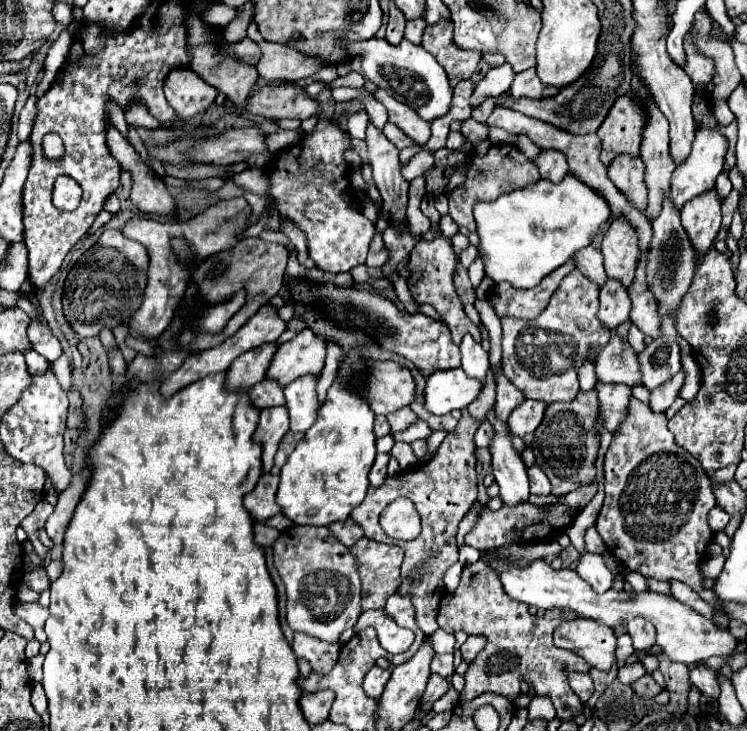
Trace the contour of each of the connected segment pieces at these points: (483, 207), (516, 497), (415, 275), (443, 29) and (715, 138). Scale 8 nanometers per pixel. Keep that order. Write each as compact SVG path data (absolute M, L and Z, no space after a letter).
M567 174L559 184L539 180L501 194L493 202L477 202L473 216L485 276L493 282L509 282L515 288L531 288L537 286L545 274L571 260L579 248L591 244L601 224L609 220L609 206L599 194L593 194L589 186L581 184L573 174Z
M495 406L489 408L485 414L485 420L493 426L495 436L489 442L489 454L493 458L491 468L495 474L495 482L499 482L499 496L505 504L517 504L525 502L529 498L529 480L527 480L527 468L521 460L521 454L513 448L509 430L505 422L497 418Z
M443 236L435 238L435 240L421 240L415 244L415 248L411 250L411 256L409 256L409 270L411 270L411 276L409 276L409 290L411 290L411 296L417 304L429 304L437 310L437 314L443 318L443 322L447 324L447 328L451 330L453 334L453 342L455 344L461 344L463 336L465 334L471 334L477 342L481 340L479 336L479 330L477 326L467 318L467 314L463 312L463 304L455 292L455 286L453 286L453 272L455 272L455 254L453 254L453 248L451 248L451 242Z
M441 20L433 26L427 26L425 32L423 32L421 46L429 54L435 56L435 60L447 72L449 84L455 86L457 82L465 80L465 78L471 78L475 74L477 64L481 60L481 52L459 48L453 42L451 30L453 30L453 26L451 26L449 20Z
M699 130L693 146L691 146L691 154L675 168L673 178L671 178L671 192L669 192L669 200L673 202L673 206L677 210L683 208L685 202L709 192L715 188L715 180L723 170L723 158L727 152L727 140L721 134L715 134L711 130Z

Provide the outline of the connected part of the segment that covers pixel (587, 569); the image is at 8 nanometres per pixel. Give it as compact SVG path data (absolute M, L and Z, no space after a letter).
M589 552L583 554L581 560L579 560L577 572L599 594L603 594L603 592L613 588L615 574L605 566L605 560L603 560L601 554L589 554Z

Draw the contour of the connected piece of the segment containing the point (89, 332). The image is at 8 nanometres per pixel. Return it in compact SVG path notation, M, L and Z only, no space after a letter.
M105 230L99 240L77 260L73 272L67 274L65 280L63 314L75 334L81 338L91 338L99 336L101 328L113 330L115 326L129 322L143 302L147 268L149 254L143 244L125 238L119 230Z

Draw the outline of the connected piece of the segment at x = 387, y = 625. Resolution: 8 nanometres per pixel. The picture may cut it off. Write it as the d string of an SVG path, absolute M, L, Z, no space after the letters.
M385 610L364 611L353 630L359 632L359 630L366 629L367 626L373 626L377 630L379 642L389 654L401 654L413 644L413 632L397 626L393 618L385 614Z

